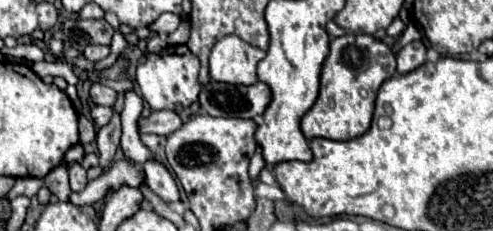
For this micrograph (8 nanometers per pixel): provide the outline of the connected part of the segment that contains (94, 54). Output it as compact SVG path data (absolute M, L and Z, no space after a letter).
M88 45L84 49L84 57L88 61L100 61L100 59L108 57L108 53L110 53L110 47L106 47L106 45Z

